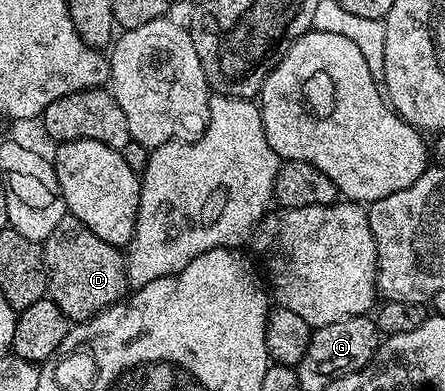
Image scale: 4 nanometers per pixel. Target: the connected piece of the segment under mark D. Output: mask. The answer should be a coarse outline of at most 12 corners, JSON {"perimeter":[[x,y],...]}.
{"perimeter":[[67,215],[42,245],[49,300],[85,323],[127,296],[119,246]]}

